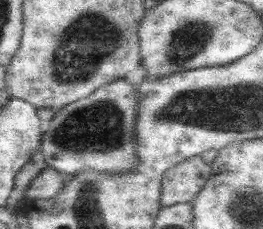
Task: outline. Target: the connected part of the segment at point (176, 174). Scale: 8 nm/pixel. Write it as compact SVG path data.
M200 156L186 159L170 167L162 179L161 208L191 202L211 175L209 160Z

